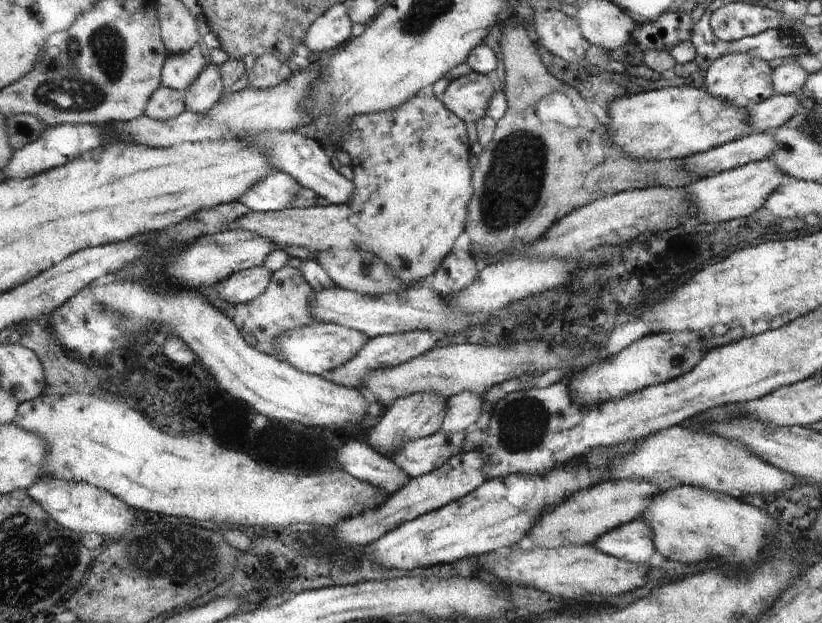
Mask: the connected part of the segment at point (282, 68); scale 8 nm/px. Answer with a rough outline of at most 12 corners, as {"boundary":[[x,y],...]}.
{"boundary":[[260,55],[248,87],[275,87],[291,75],[284,59]]}

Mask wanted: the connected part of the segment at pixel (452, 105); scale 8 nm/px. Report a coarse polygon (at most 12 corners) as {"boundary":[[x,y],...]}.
{"boundary":[[488,75],[452,80],[441,100],[456,116],[486,116],[494,93]]}

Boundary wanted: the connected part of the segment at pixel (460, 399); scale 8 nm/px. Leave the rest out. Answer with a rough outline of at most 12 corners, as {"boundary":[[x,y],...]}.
{"boundary":[[464,391],[447,398],[440,431],[472,429],[482,414],[484,394]]}

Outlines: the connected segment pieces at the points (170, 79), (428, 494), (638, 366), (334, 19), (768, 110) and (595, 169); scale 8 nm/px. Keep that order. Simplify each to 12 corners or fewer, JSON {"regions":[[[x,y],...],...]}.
{"regions":[[[200,42],[169,54],[163,86],[187,92],[207,66]],[[460,452],[377,508],[342,520],[337,542],[366,547],[470,495],[489,458]],[[696,331],[652,333],[572,376],[592,407],[686,374]],[[349,2],[331,6],[303,43],[330,52],[352,37]],[[800,92],[750,102],[749,125],[773,130],[802,108]],[[499,26],[507,111],[476,161],[480,271],[622,191],[684,188]]]}

